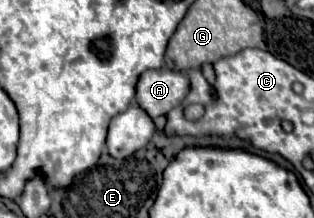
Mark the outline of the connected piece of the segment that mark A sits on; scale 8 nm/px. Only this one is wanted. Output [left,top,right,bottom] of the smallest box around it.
[136,70,190,116]

